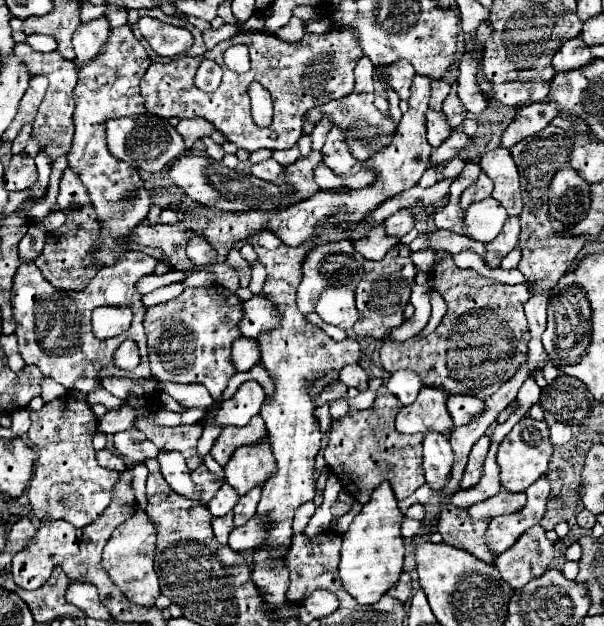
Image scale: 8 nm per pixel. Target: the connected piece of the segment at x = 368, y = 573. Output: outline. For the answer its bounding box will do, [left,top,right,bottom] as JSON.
[339,481,405,605]

